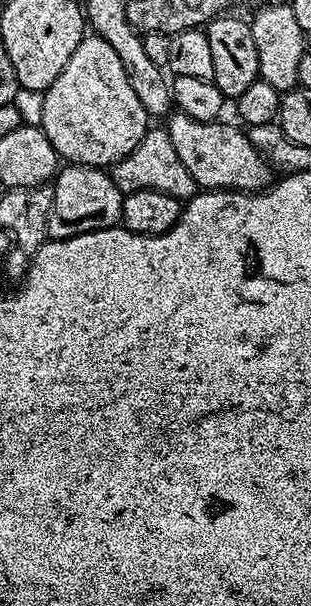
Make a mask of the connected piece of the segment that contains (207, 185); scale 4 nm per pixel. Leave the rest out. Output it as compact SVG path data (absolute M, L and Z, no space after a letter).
M180 112L174 113L168 122L170 140L198 187L205 190L240 190L246 194L256 194L257 191L268 190L273 185L274 167L269 165L265 155L258 152L255 144L251 144L248 133L240 125L228 126L225 120L194 122L191 116Z

